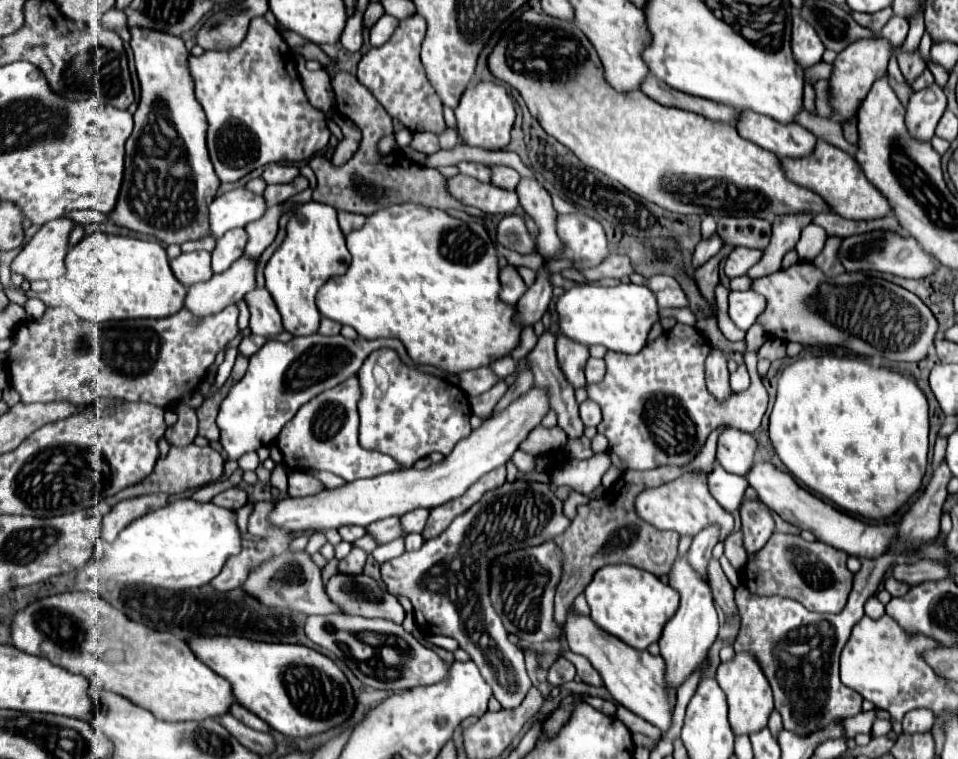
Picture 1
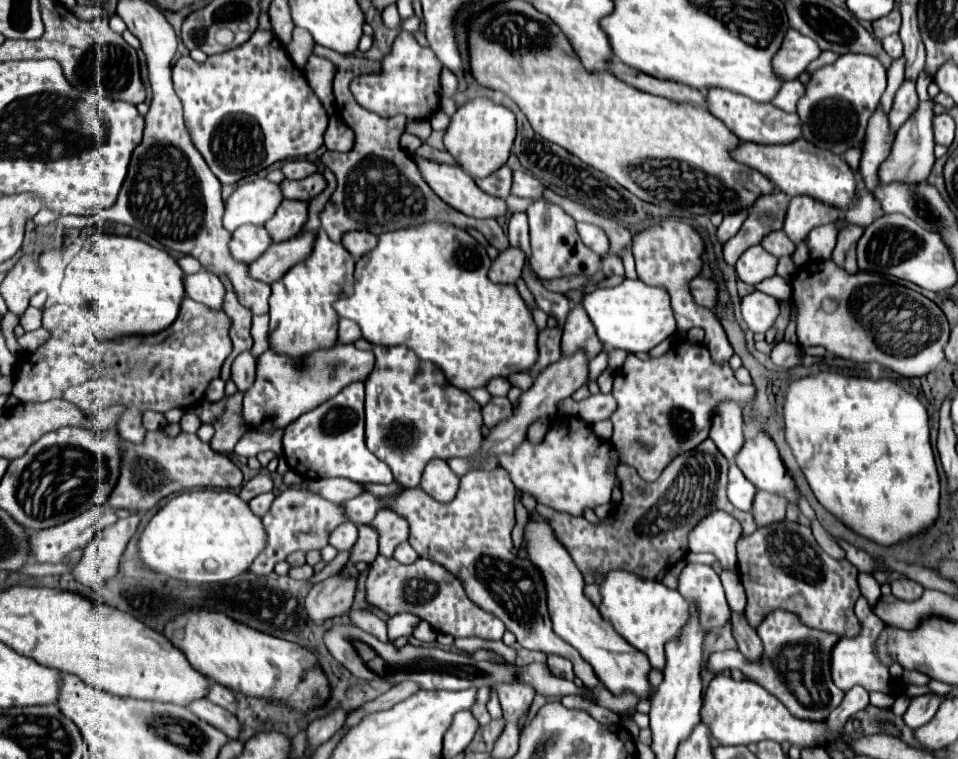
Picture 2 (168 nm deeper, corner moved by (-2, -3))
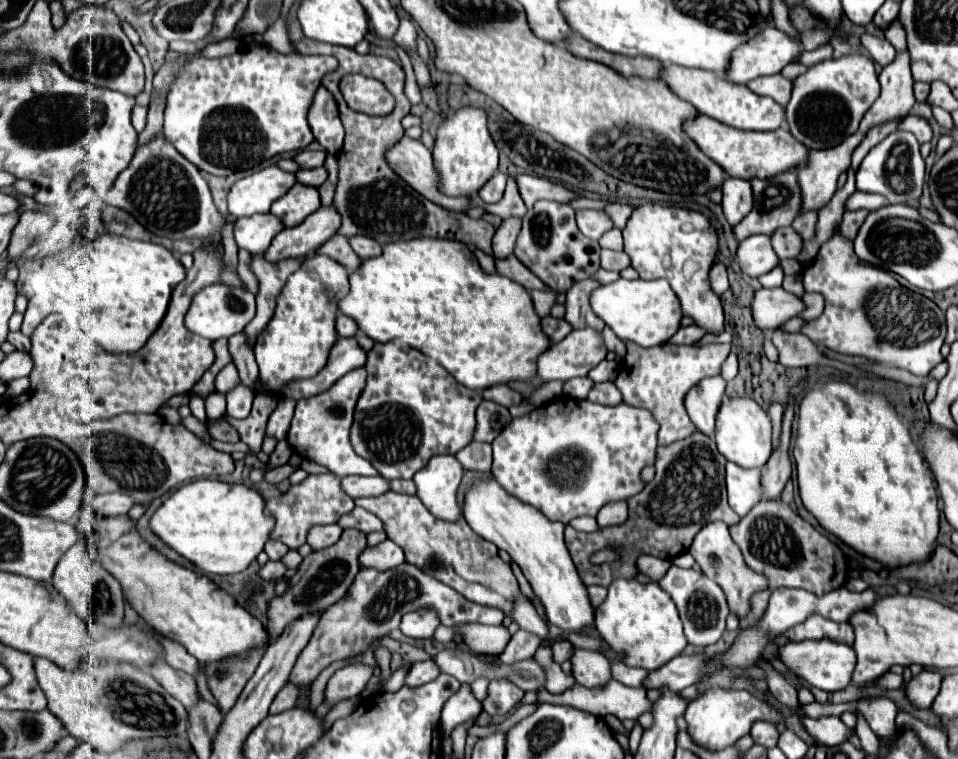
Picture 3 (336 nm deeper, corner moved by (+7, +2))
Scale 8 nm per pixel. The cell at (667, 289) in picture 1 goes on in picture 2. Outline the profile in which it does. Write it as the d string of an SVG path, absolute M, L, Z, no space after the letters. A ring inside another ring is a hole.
M692 279L690 281L690 293L694 297L694 303L698 303L700 307L714 307L716 305L716 287L710 279Z

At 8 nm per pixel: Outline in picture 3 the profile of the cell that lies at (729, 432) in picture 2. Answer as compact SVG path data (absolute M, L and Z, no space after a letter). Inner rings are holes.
M721 376L701 380L685 396L685 408L691 422L697 426L699 432L711 438L715 428L715 416L723 396L725 396L725 380Z

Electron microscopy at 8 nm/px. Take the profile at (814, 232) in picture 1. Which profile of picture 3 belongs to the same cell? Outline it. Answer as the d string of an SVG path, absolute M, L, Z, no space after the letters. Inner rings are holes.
M891 132L879 142L861 162L857 170L857 190L881 194L889 204L915 204L923 194L925 184L925 162L919 154L919 142L911 132Z

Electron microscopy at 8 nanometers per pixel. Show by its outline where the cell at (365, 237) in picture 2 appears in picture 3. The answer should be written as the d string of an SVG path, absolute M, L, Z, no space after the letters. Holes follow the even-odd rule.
M353 236L353 238L349 238L349 242L351 242L351 248L357 252L357 256L363 258L363 260L379 256L383 252L381 244L371 240L371 238L367 238L367 236Z

